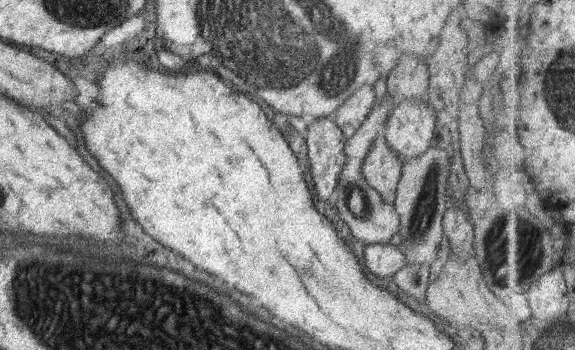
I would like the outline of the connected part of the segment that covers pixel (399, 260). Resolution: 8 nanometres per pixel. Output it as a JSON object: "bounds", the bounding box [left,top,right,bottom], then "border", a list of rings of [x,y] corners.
{"bounds":[363,243,405,277],"border":[[[391,243],[369,244],[363,252],[365,267],[377,277],[394,276],[405,267],[405,255]]]}

